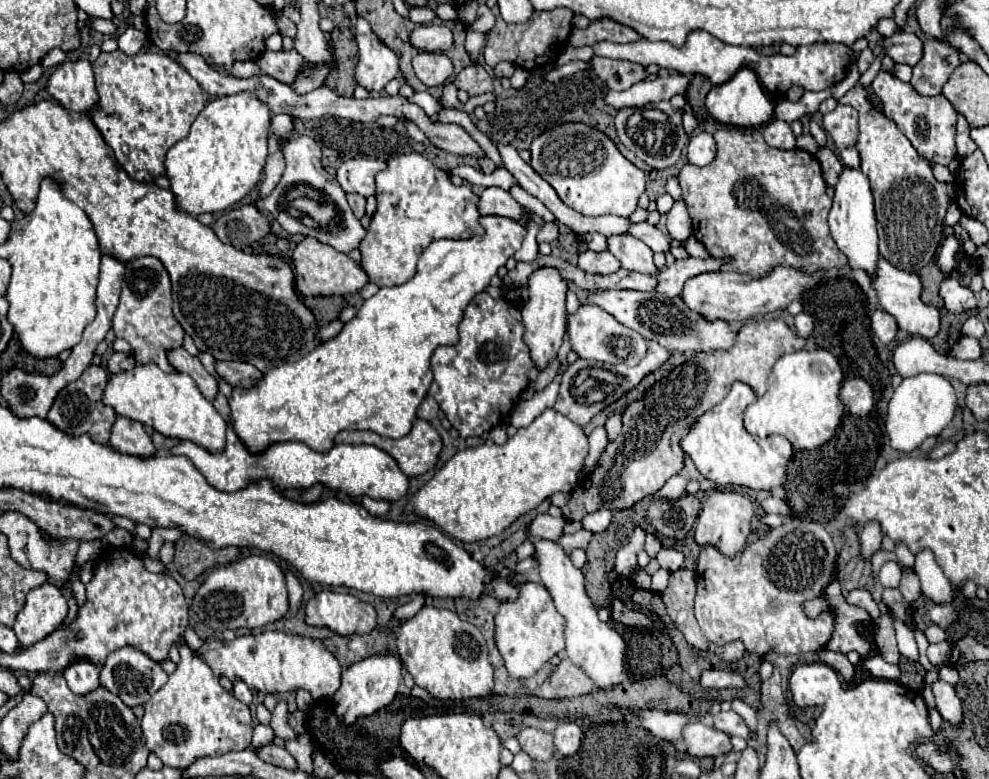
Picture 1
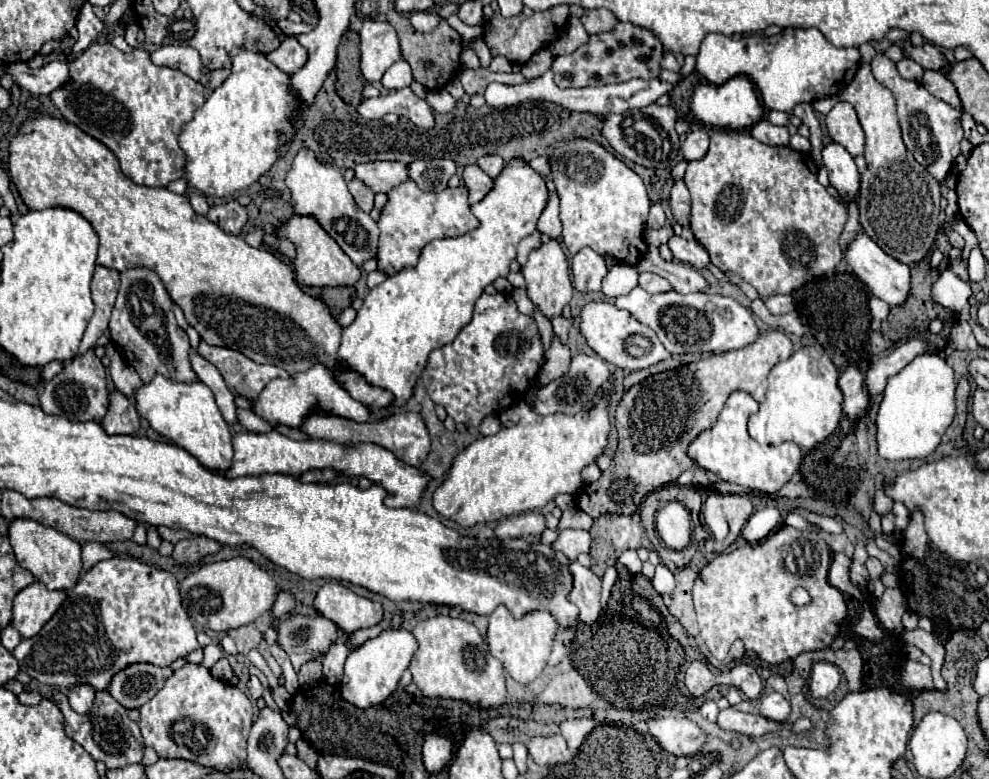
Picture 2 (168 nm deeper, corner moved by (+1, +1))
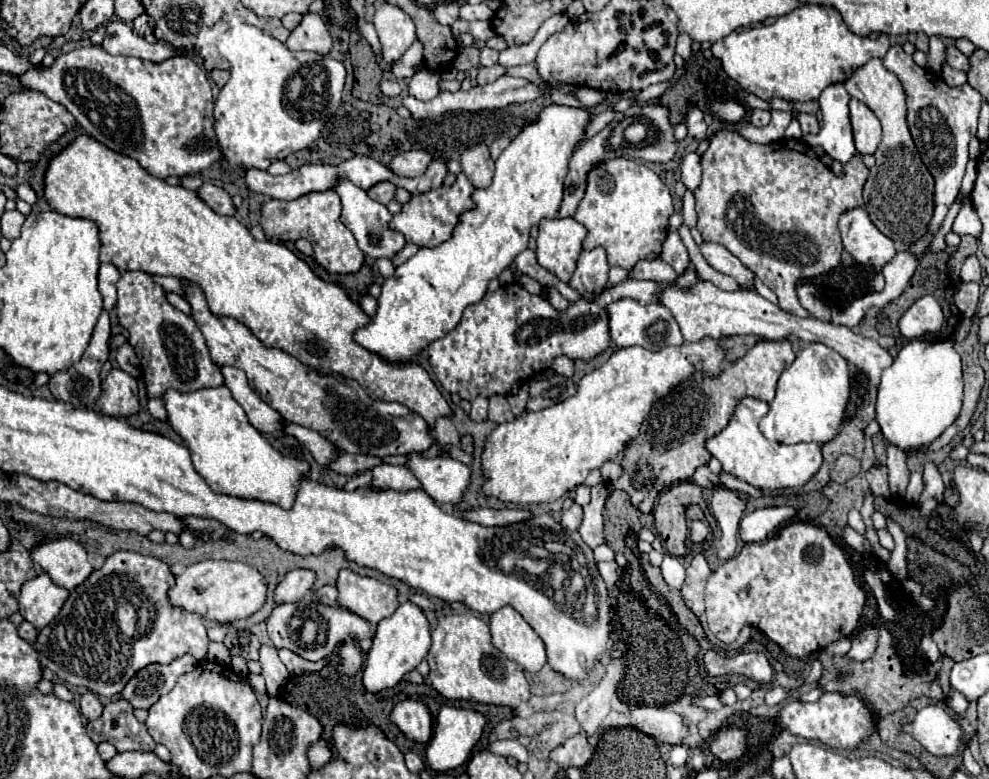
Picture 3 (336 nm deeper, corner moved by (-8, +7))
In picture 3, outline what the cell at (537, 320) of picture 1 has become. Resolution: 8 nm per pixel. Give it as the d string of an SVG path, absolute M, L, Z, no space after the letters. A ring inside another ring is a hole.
M544 218L538 228L536 258L540 266L556 274L562 282L568 282L588 230L574 218Z

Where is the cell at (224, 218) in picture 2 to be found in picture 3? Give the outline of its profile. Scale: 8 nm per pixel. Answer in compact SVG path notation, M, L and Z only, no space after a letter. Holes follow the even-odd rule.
M202 184L198 190L196 190L198 198L204 200L216 214L228 214L232 216L236 212L236 208L232 206L232 198L226 190L214 186L214 184Z

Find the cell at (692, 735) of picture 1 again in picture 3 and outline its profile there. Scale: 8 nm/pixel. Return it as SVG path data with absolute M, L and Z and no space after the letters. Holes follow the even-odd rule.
M654 706L632 708L630 718L634 722L634 728L666 744L680 744L680 740L688 732L676 712L668 712Z

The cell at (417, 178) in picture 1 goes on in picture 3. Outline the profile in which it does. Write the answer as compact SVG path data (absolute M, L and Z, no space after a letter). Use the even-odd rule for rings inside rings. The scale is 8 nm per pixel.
M458 174L456 182L448 188L440 186L440 188L434 188L424 194L414 194L412 200L402 206L402 212L392 218L390 228L402 232L406 236L406 242L434 248L436 244L440 244L440 242L448 240L448 236L452 236L452 228L456 226L458 216L464 210L472 208L472 192L474 192L474 186L468 182L468 178L464 174Z

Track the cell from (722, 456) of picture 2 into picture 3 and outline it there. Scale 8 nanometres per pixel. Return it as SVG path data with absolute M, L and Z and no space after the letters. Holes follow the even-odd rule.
M744 398L734 410L728 426L706 442L706 450L722 462L726 474L732 474L754 488L778 490L778 488L800 488L804 486L822 466L822 450L816 442L802 444L774 444L764 438L758 430L760 418L768 414L768 404L756 398Z

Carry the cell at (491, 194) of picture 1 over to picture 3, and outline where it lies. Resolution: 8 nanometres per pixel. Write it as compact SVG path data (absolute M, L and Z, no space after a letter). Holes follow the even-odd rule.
M486 144L464 150L460 156L460 164L462 172L474 184L474 188L488 188L494 176L494 160L490 158Z

